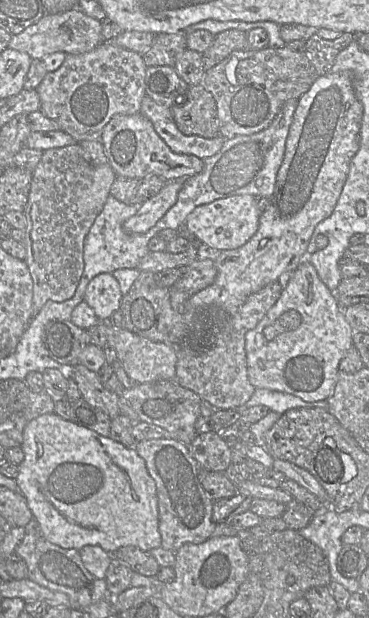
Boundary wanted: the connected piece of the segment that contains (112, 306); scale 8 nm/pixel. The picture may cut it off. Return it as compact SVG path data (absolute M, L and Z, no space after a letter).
M102 273L88 284L84 301L94 310L100 321L107 321L120 309L122 297L119 282L113 274Z

